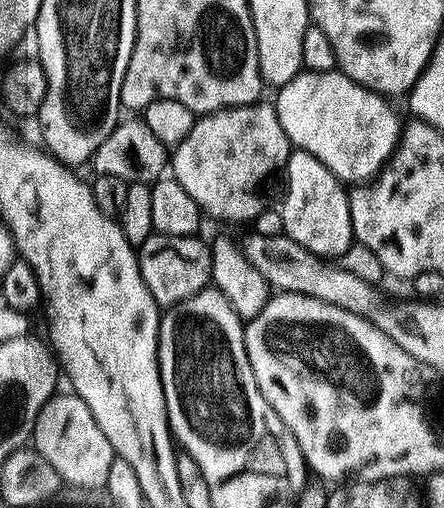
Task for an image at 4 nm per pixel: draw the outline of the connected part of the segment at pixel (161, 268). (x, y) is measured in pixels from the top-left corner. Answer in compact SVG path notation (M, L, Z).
M152 233L145 243L138 246L139 270L145 287L153 295L156 305L170 307L197 295L212 284L211 251L208 242L198 241L198 236L170 237L164 233Z

